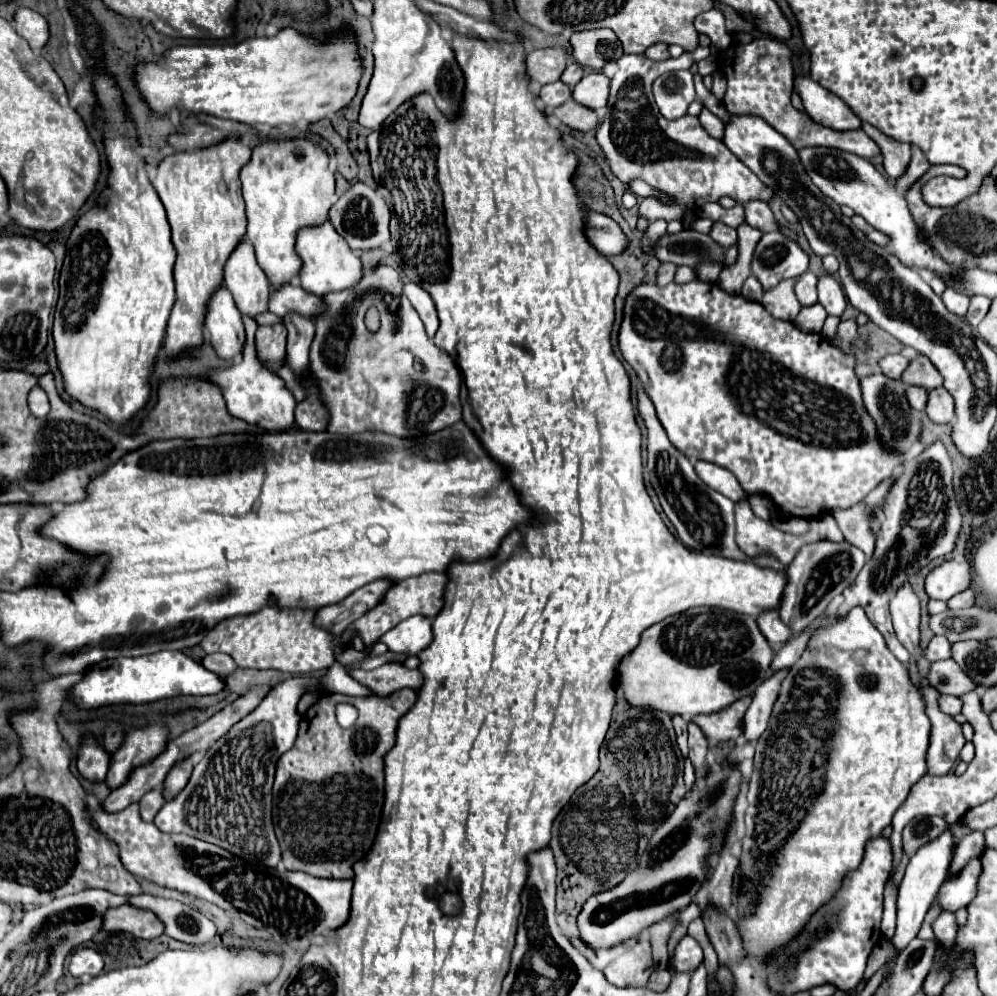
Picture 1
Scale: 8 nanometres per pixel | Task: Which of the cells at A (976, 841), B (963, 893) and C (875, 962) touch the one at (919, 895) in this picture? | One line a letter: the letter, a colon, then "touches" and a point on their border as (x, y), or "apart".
A: touches (950, 861)
B: touches (939, 888)
C: touches (894, 952)

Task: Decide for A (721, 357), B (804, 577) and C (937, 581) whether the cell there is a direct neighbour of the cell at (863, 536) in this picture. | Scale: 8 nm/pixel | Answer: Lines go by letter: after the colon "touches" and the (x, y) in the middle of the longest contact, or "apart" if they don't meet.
A: touches (866, 495)
B: touches (856, 546)
C: apart

